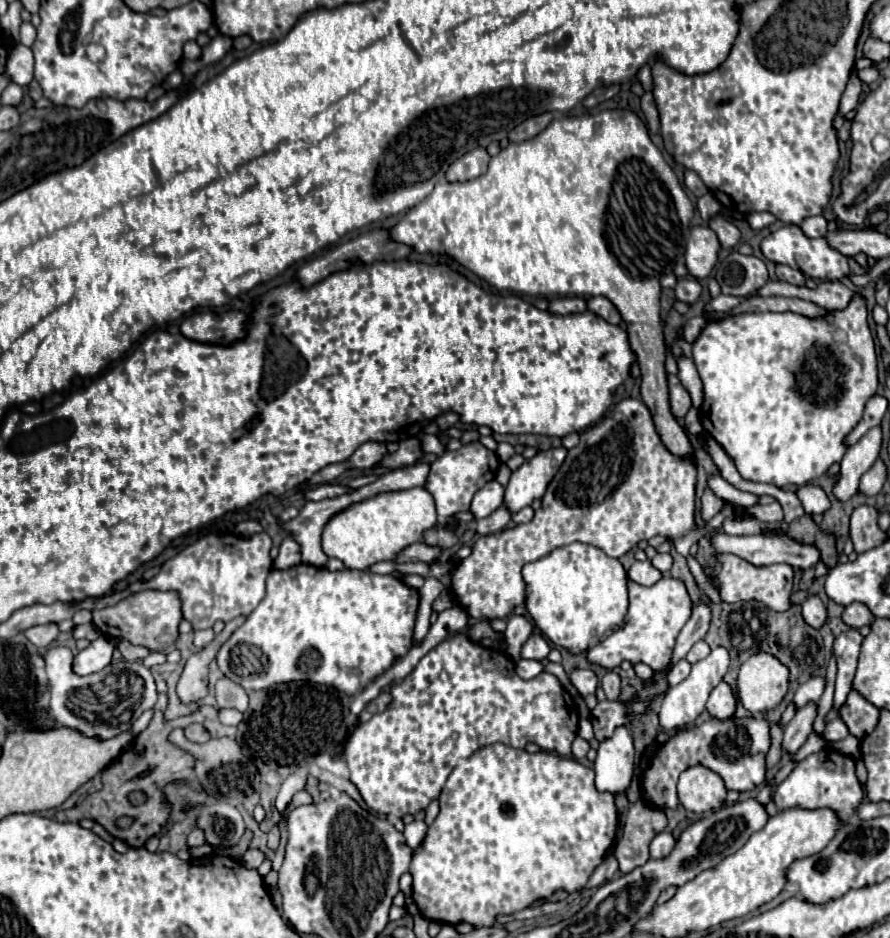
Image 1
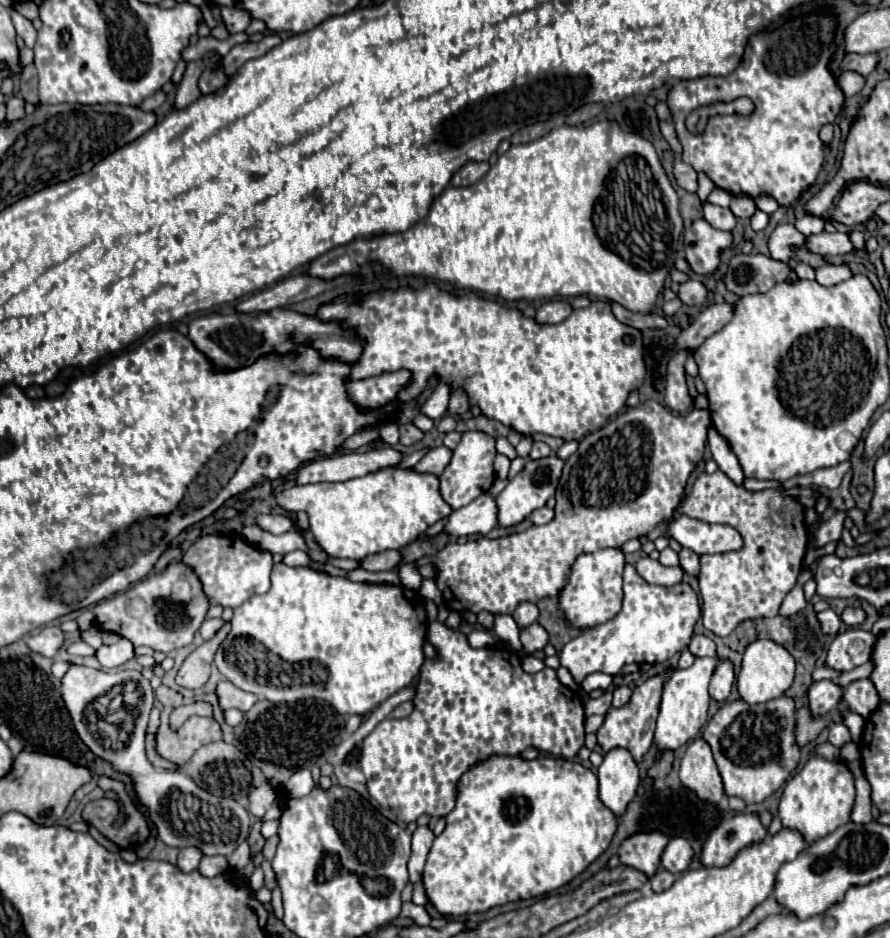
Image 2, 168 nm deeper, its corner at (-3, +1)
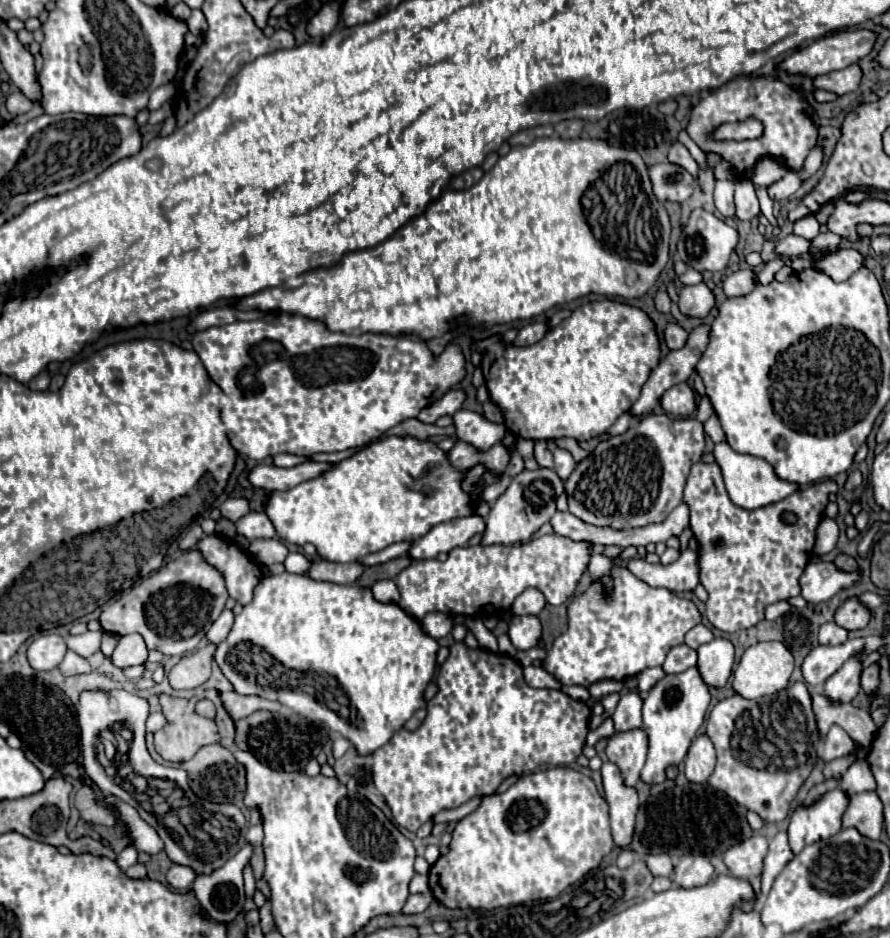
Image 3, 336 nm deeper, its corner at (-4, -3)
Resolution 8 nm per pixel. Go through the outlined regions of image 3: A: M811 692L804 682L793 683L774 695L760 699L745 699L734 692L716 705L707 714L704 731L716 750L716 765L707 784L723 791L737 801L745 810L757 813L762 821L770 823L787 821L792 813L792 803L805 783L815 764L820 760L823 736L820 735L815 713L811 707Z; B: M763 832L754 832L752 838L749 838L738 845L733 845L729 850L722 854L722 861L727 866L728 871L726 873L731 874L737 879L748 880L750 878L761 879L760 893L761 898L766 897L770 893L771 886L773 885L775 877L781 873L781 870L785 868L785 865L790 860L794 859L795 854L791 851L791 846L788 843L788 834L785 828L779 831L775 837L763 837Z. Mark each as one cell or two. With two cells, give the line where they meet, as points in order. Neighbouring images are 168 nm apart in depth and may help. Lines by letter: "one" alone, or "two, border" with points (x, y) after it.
A: one
B: two, border (769, 837), (765, 857), (761, 877)

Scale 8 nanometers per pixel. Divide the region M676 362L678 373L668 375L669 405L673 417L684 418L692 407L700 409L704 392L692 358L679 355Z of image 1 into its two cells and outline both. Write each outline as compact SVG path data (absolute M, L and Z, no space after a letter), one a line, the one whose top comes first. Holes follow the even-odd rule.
M679 355L676 364L678 365L678 377L683 387L689 392L692 407L700 409L703 403L704 392L701 377L697 373L697 368L692 358L686 358L685 355Z
M677 374L668 375L669 405L673 417L684 418L687 411L692 408L691 397L683 387Z

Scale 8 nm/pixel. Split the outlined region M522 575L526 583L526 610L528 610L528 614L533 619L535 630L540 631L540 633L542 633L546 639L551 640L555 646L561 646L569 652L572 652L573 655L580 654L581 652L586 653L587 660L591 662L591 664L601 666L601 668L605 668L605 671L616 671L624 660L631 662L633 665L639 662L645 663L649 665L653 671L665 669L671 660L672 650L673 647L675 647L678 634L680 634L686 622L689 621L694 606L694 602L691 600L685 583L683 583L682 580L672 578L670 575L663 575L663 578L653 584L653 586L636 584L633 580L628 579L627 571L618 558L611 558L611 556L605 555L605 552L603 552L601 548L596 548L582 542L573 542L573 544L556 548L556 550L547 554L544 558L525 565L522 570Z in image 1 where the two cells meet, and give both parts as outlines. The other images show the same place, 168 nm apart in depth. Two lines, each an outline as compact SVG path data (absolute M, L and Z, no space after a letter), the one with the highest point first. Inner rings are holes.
M582 542L561 546L544 558L525 565L522 575L526 583L526 610L533 619L535 630L573 655L586 653L624 623L628 611L628 574L618 558L605 555L601 548Z
M663 575L653 586L642 586L628 579L627 589L628 611L623 625L589 648L586 652L587 660L605 668L605 671L616 671L624 660L633 665L645 663L653 671L665 669L671 660L678 634L689 621L694 606L685 583L670 575Z

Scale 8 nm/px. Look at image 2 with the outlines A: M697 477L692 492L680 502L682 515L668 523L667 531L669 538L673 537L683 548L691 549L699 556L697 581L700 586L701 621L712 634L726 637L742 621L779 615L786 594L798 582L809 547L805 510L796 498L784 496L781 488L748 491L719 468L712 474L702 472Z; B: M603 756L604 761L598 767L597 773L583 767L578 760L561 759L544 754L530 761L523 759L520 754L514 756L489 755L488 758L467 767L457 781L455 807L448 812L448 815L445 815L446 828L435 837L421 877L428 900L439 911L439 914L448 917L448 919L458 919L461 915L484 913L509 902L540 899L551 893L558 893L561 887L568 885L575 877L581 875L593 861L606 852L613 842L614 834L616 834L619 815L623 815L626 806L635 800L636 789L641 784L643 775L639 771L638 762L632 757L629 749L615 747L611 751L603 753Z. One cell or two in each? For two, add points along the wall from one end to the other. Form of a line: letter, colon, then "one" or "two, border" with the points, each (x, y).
A: two, border (682, 514), (703, 522), (728, 524), (742, 538), (742, 545), (737, 550), (698, 555)
B: two, border (597, 773), (597, 797), (618, 816)

